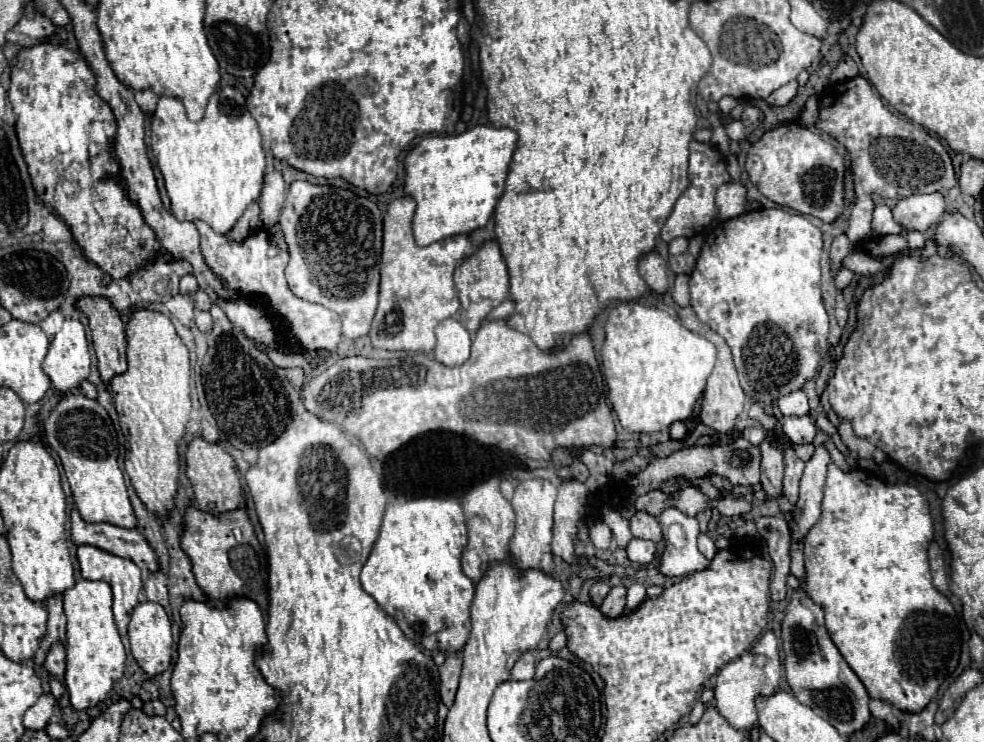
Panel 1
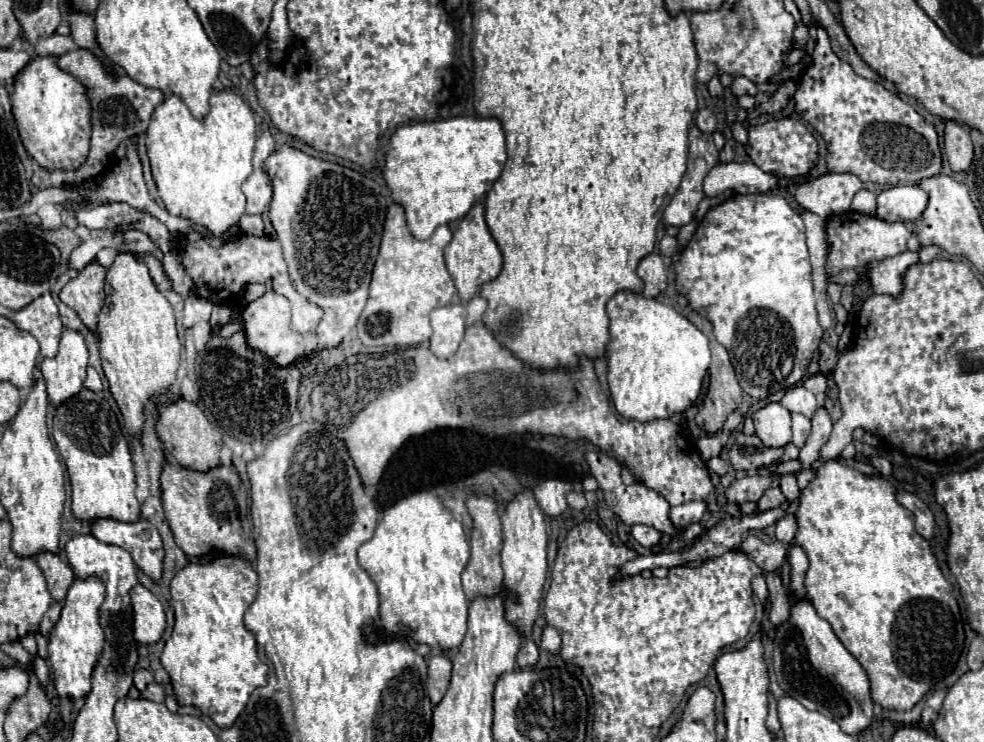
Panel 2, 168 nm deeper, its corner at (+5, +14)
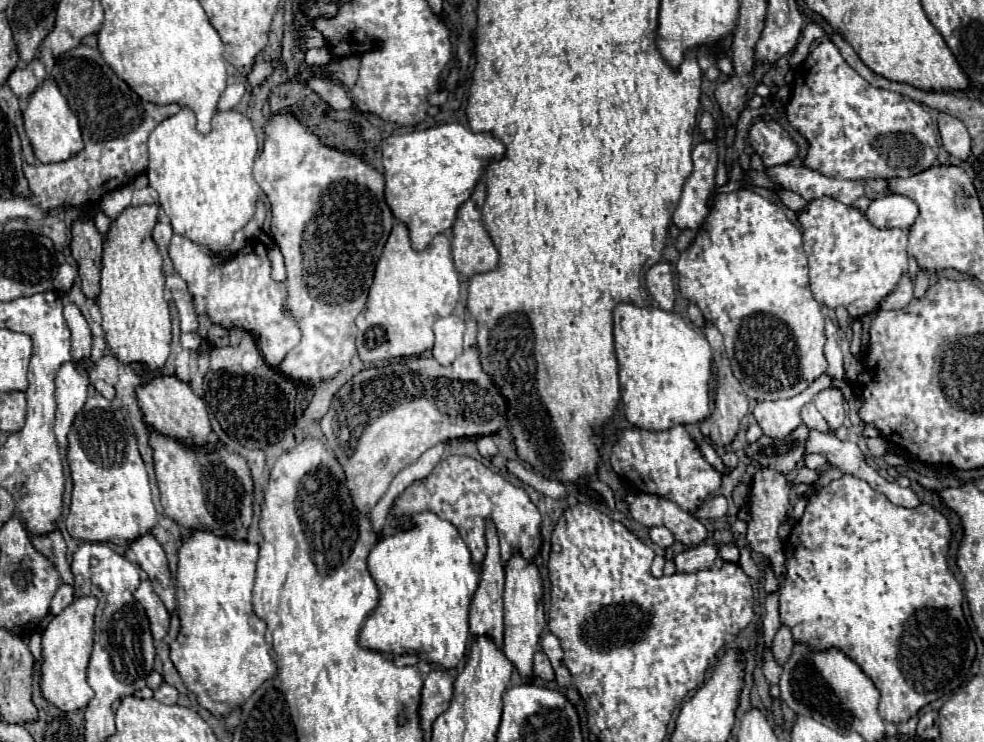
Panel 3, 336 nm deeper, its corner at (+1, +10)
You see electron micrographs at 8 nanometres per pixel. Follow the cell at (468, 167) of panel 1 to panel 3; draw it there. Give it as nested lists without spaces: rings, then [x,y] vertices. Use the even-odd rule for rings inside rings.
[[[443,124],[381,142],[385,168],[385,200],[393,216],[409,228],[413,250],[423,250],[433,236],[449,230],[459,206],[469,200],[491,160],[503,158],[505,146],[491,134],[475,134],[461,124]]]

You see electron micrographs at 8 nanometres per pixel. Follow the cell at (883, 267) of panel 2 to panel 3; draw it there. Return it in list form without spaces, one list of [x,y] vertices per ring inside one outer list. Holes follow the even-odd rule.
[[[905,274],[899,284],[895,286],[895,290],[881,302],[883,310],[897,310],[897,308],[905,308],[909,302],[913,300],[913,284],[909,280],[909,276]]]

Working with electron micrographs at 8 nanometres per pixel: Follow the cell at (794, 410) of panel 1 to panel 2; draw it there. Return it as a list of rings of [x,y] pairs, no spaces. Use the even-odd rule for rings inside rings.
[[[797,384],[797,386],[791,386],[785,392],[785,396],[781,400],[781,406],[787,408],[789,412],[799,412],[799,414],[811,418],[815,414],[817,402],[815,402],[815,396],[809,390],[805,390],[801,384]]]

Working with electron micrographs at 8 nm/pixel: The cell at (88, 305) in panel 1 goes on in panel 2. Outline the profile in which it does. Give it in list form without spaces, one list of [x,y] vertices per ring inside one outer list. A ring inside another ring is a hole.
[[[91,262],[77,278],[69,280],[59,294],[61,302],[71,306],[93,334],[97,334],[99,312],[105,306],[105,274],[101,264]]]

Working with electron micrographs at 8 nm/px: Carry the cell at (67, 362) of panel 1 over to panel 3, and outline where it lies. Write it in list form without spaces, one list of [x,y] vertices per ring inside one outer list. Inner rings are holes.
[[[67,362],[57,372],[57,420],[55,420],[55,434],[59,446],[67,448],[67,434],[71,430],[71,424],[77,416],[77,412],[83,408],[87,398],[87,386],[89,376],[87,372],[79,372],[73,362]]]

